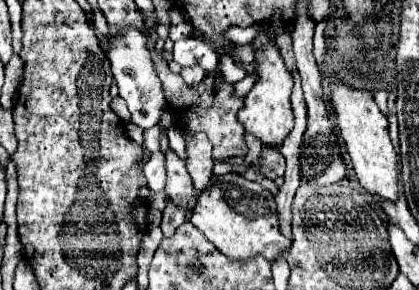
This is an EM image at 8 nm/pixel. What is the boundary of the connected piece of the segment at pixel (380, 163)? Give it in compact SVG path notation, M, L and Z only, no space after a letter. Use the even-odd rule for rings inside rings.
M338 78L332 80L332 102L330 106L336 112L336 122L340 128L340 136L346 144L346 150L352 158L352 166L356 172L356 178L360 186L382 200L396 202L400 184L398 184L398 154L392 146L392 140L388 136L388 120L378 110L374 98L370 92L360 92L354 88L348 88Z

